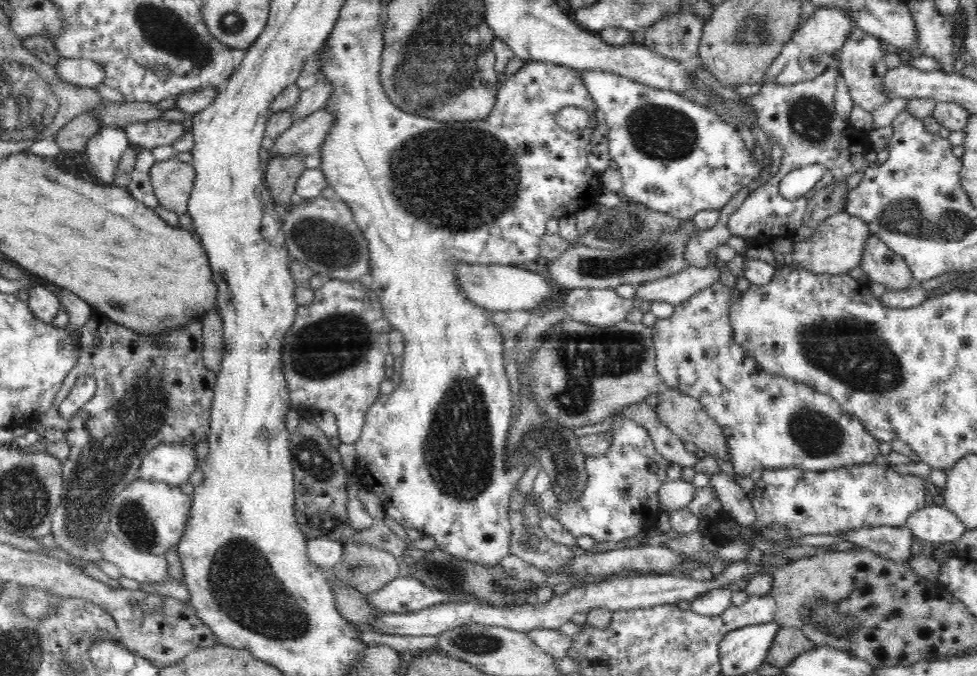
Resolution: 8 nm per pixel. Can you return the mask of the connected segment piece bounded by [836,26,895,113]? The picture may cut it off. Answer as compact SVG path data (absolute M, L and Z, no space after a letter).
M854 26L843 45L840 48L840 52L836 54L840 56L841 75L844 77L845 83L849 88L853 104L857 104L864 111L872 113L880 105L895 99L893 96L885 94L882 90L884 75L889 69L883 60L885 54L880 51L880 39Z

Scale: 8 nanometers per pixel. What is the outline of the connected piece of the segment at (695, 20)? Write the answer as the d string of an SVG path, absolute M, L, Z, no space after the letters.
M680 6L676 14L658 20L643 31L645 46L659 56L688 63L695 61L705 21Z

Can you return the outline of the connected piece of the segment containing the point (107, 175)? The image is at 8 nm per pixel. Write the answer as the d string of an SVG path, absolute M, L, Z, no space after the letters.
M101 127L84 148L84 170L88 176L99 178L104 184L113 184L118 162L129 147L125 128Z

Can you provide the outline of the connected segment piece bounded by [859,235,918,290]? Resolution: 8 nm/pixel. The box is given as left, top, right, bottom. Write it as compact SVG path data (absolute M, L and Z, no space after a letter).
M876 235L865 240L859 266L869 280L883 284L887 290L904 290L918 284L905 260Z

